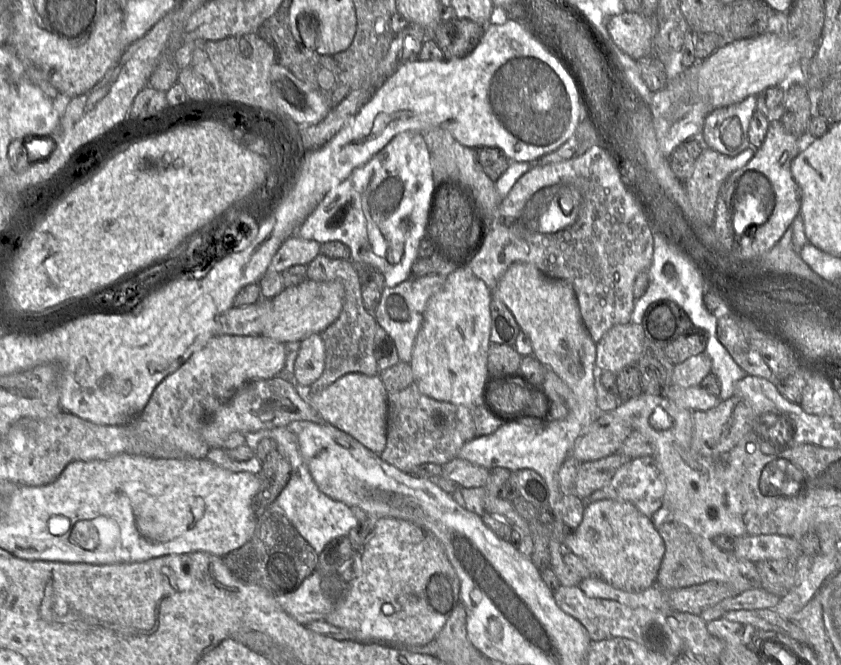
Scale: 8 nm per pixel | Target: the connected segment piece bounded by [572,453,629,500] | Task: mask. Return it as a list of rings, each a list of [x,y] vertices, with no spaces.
[[[621,453],[582,463],[572,489],[579,498],[586,500],[594,491],[607,485],[616,471],[629,459]]]

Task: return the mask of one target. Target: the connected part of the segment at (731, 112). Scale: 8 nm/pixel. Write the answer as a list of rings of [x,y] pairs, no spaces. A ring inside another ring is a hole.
[[[756,96],[713,109],[705,118],[700,141],[706,148],[735,157],[750,147],[748,130],[757,110]]]

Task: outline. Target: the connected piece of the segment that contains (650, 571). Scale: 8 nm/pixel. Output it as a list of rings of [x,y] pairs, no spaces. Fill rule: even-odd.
[[[616,499],[585,503],[580,525],[566,536],[564,547],[579,556],[596,577],[628,591],[653,586],[665,553],[664,541],[652,520],[633,504]]]

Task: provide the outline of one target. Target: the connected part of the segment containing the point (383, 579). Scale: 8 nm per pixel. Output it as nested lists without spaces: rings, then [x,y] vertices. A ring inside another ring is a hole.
[[[383,517],[376,520],[372,534],[358,555],[358,575],[349,583],[344,600],[324,621],[348,630],[357,642],[421,646],[436,639],[459,603],[460,581],[438,539],[411,522]]]

